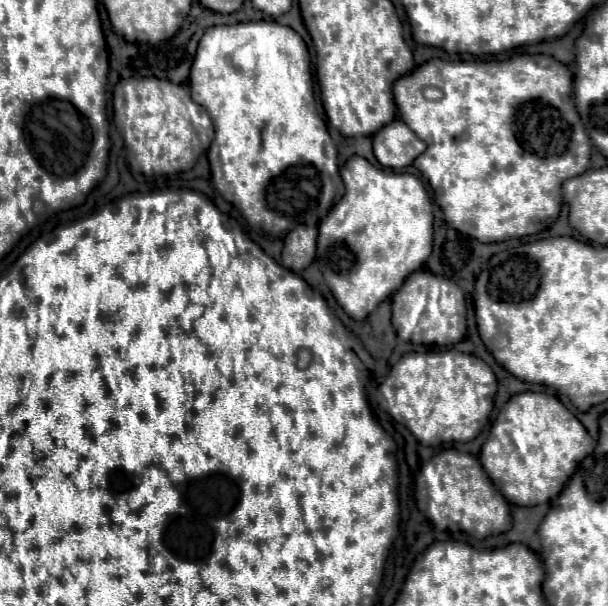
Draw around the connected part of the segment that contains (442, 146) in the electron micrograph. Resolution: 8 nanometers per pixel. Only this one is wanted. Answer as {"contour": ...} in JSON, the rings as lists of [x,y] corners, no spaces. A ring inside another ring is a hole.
{"contour":[[[550,55],[460,63],[430,59],[394,83],[394,99],[400,119],[426,143],[426,151],[416,157],[414,167],[428,179],[446,223],[482,243],[526,237],[546,229],[560,213],[562,181],[584,173],[586,129],[572,101],[572,73]],[[426,87],[432,91],[422,95]]]}

